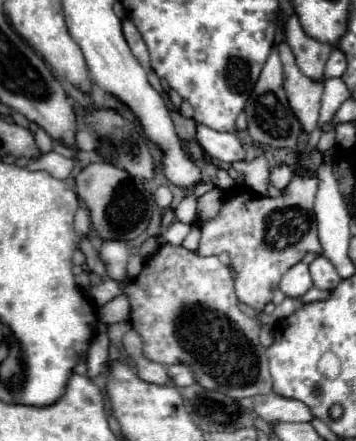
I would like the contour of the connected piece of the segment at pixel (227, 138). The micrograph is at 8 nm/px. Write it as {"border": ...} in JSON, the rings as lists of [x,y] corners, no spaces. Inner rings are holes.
{"border":[[[197,124],[197,142],[217,162],[233,164],[245,160],[245,148],[233,132],[217,132],[209,126]]]}

